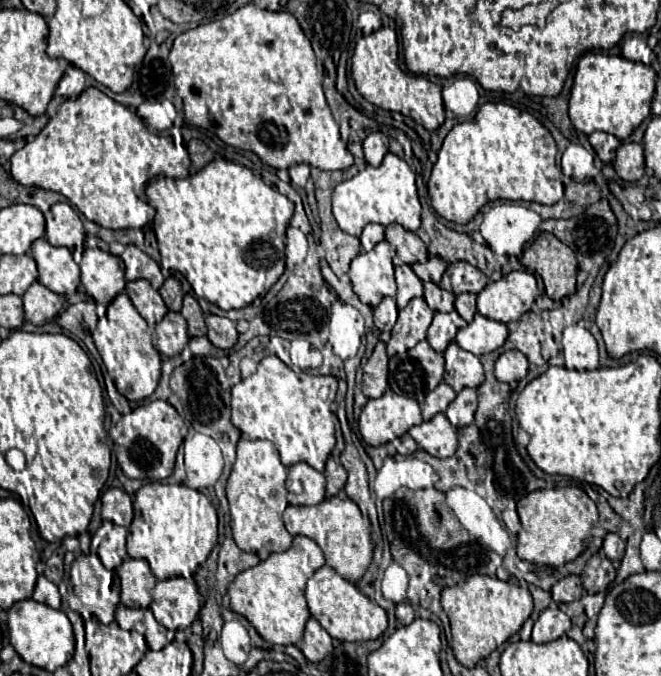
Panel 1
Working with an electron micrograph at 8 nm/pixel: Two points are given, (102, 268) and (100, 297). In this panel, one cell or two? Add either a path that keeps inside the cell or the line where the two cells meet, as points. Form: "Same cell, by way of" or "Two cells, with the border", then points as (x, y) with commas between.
Same cell, by way of (102, 283)

